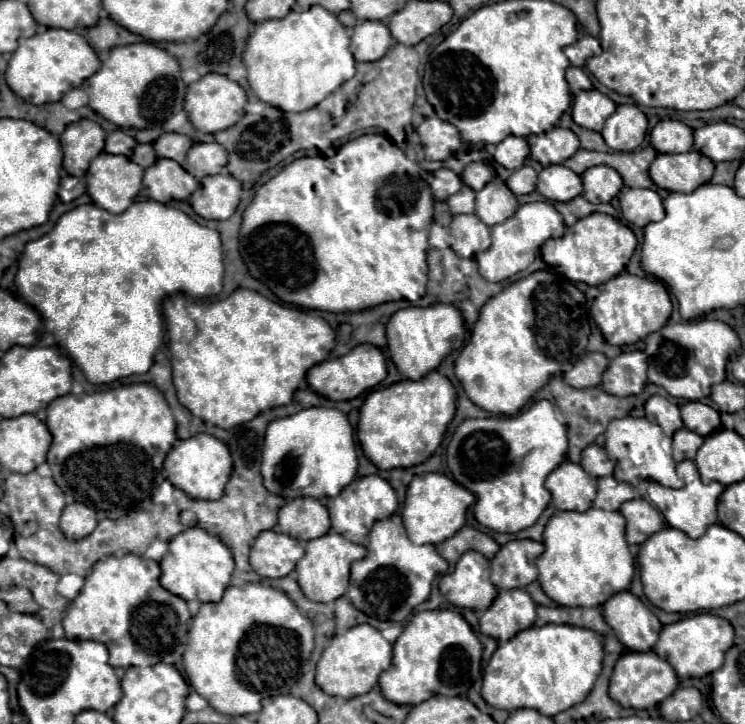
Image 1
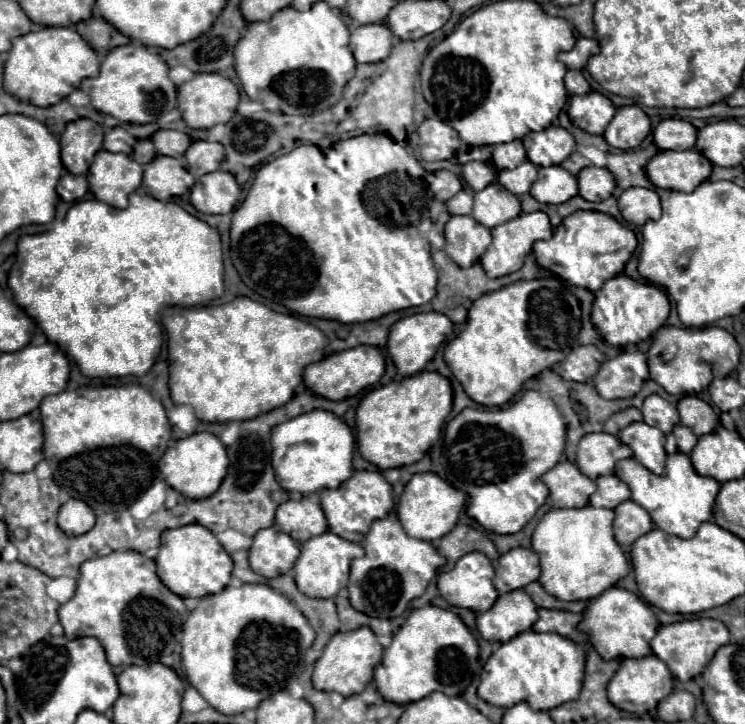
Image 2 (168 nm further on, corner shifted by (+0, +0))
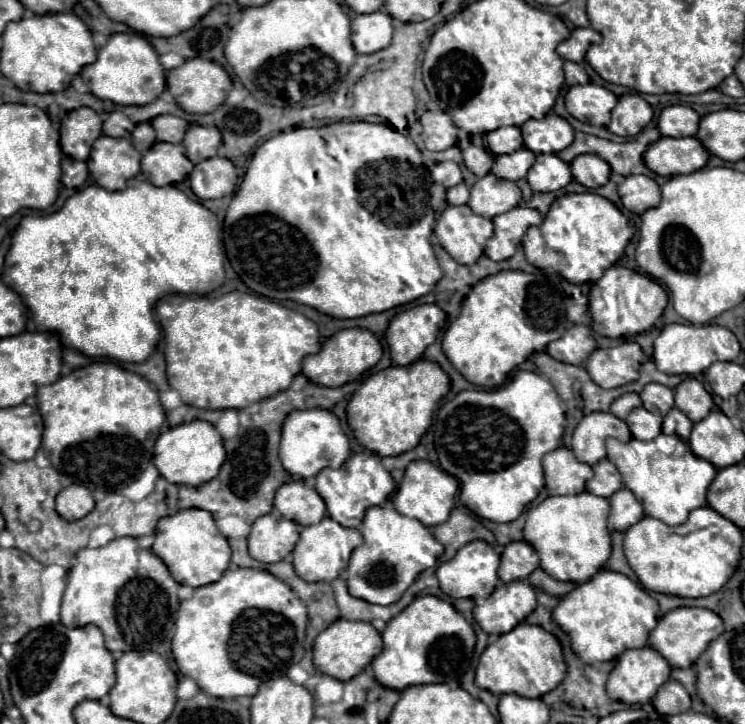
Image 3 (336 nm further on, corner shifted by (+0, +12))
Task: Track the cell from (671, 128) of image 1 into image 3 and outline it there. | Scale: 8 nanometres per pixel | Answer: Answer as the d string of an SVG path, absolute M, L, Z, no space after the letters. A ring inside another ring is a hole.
M668 106L662 110L658 120L658 130L662 136L684 138L696 136L700 116L690 106Z

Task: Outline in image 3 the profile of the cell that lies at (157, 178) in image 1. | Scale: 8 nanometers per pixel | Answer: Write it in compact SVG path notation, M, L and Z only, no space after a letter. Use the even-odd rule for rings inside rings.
M156 142L142 156L142 174L156 186L168 186L182 182L194 168L194 164L184 156L180 144Z

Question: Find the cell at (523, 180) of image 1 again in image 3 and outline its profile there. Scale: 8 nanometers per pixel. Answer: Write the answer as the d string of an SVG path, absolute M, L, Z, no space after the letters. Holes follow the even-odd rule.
M520 148L512 154L504 154L504 156L498 156L494 166L492 166L492 174L498 176L498 178L504 178L504 180L520 180L520 178L526 178L528 174L528 168L534 164L536 160L536 154L530 152L528 148Z

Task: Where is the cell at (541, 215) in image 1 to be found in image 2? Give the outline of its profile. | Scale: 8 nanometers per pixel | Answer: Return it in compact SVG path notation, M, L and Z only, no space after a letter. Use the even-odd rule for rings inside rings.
M522 212L516 218L512 218L510 222L492 228L492 244L482 254L480 264L482 264L484 272L488 274L488 278L500 278L500 276L512 274L512 272L522 268L524 258L532 252L534 242L548 240L552 234L554 234L554 230L552 230L548 214L544 214L544 212L528 212L528 214Z

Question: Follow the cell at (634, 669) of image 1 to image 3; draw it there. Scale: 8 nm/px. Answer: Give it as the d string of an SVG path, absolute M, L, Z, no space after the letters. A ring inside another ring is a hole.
M650 646L638 650L626 650L618 656L614 670L608 676L606 690L612 700L620 700L626 704L646 704L654 698L656 690L670 678L670 664Z

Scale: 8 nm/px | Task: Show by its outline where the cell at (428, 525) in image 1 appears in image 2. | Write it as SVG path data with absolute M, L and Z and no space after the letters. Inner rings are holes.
M424 472L424 474L414 474L410 478L410 482L406 484L406 488L400 496L396 512L398 512L398 518L410 538L432 542L432 540L438 540L438 538L446 536L448 532L452 532L452 528L456 526L458 516L466 504L466 498L468 496L464 492L450 486L438 474Z

